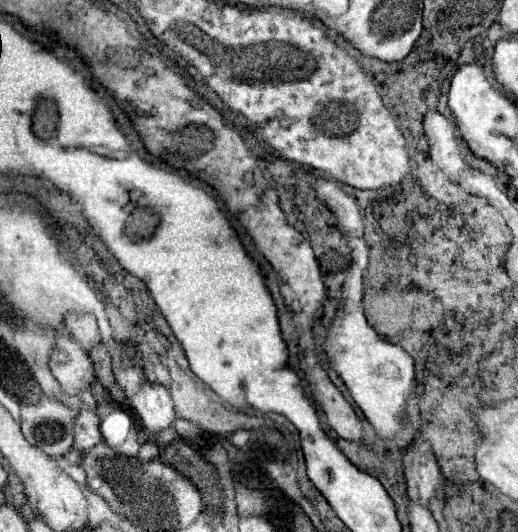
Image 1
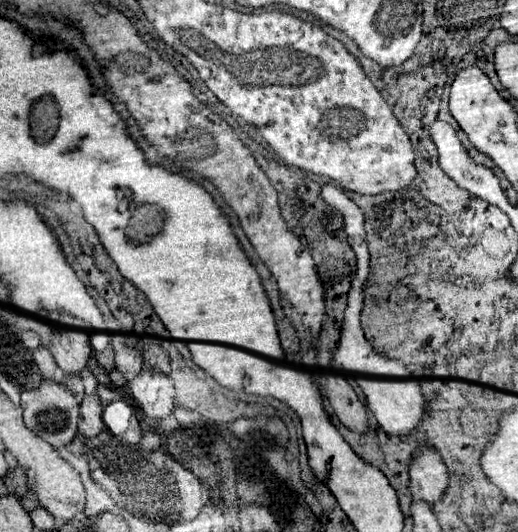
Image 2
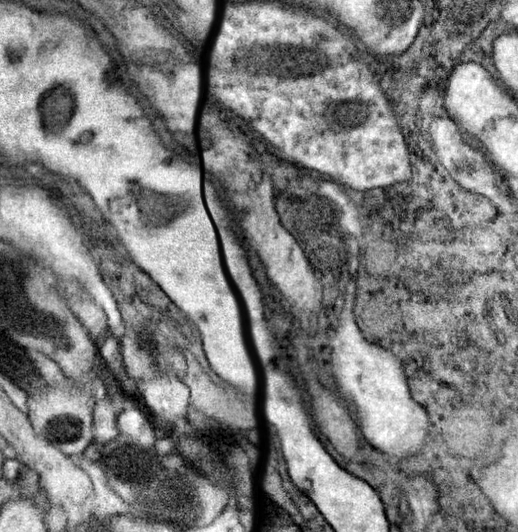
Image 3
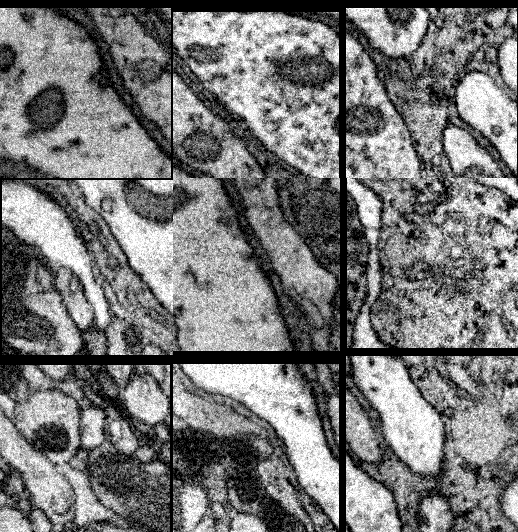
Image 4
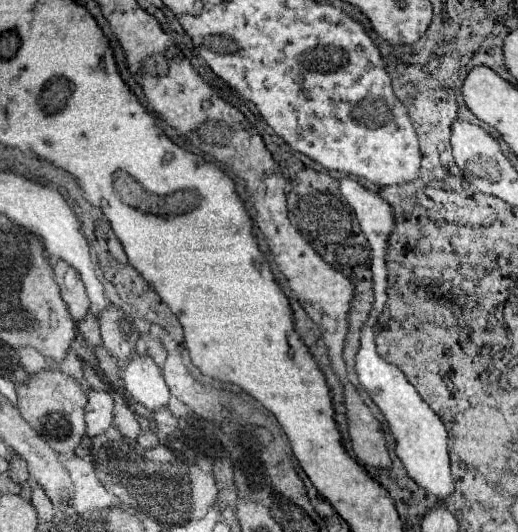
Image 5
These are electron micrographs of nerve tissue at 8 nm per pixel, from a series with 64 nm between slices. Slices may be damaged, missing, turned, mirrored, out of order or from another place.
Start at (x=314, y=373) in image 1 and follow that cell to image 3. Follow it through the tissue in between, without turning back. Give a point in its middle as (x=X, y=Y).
(x=334, y=417)

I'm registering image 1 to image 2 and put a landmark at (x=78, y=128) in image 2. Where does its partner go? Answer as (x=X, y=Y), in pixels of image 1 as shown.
(x=79, y=123)

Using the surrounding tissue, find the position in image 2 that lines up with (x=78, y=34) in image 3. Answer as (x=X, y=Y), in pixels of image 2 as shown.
(x=65, y=39)

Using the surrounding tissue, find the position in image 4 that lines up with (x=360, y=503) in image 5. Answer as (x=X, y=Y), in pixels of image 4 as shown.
(x=360, y=504)

